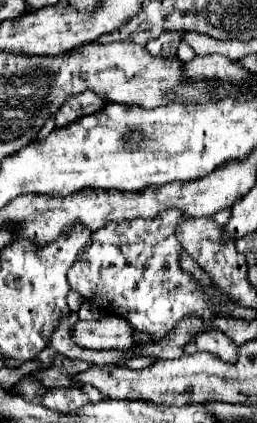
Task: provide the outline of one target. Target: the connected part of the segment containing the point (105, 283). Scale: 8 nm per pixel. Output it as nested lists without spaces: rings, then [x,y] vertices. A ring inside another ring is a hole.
[[[167,209],[159,213],[155,219],[125,219],[103,225],[91,237],[91,247],[81,259],[71,267],[67,279],[71,289],[79,291],[89,303],[97,305],[105,313],[113,313],[117,317],[127,319],[137,331],[151,335],[155,341],[163,339],[177,321],[187,315],[199,317],[203,321],[211,321],[215,313],[211,311],[209,297],[191,275],[187,275],[179,267],[179,241],[175,237],[175,225],[179,223],[179,211]]]

